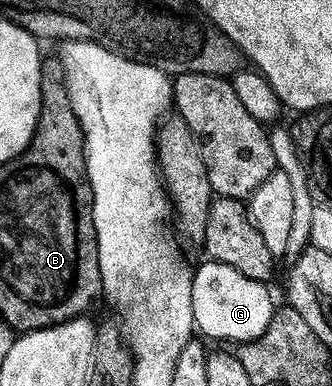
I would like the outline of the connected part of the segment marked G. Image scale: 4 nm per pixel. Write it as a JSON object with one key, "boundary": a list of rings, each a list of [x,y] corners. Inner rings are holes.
{"boundary":[[[211,259],[205,263],[193,269],[192,310],[197,331],[203,332],[203,337],[211,336],[214,340],[245,342],[260,338],[276,311],[276,303],[266,289],[269,287],[261,280],[240,274],[227,264]]]}

